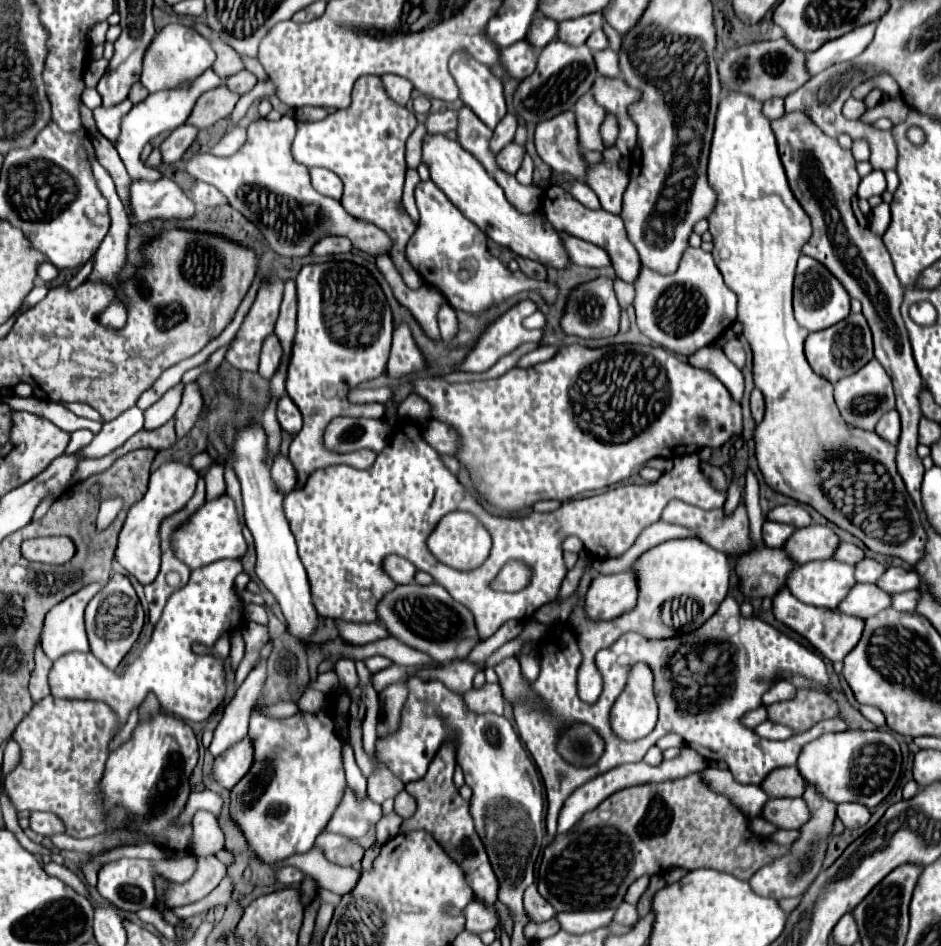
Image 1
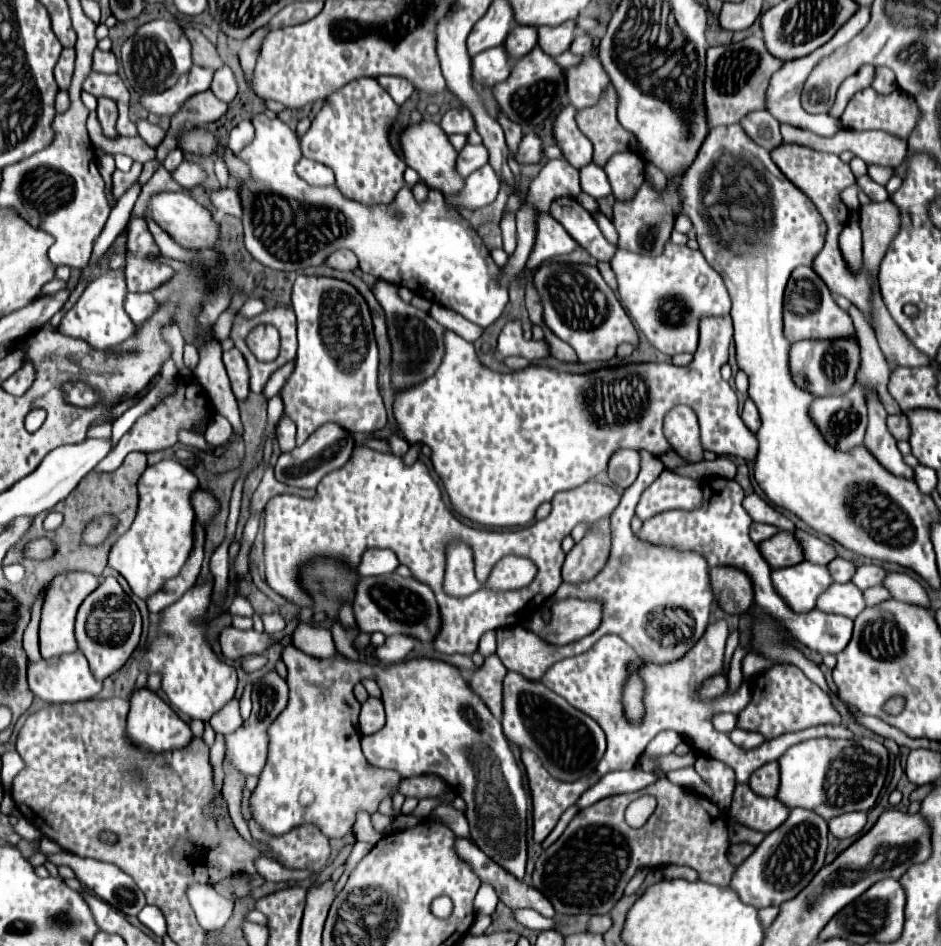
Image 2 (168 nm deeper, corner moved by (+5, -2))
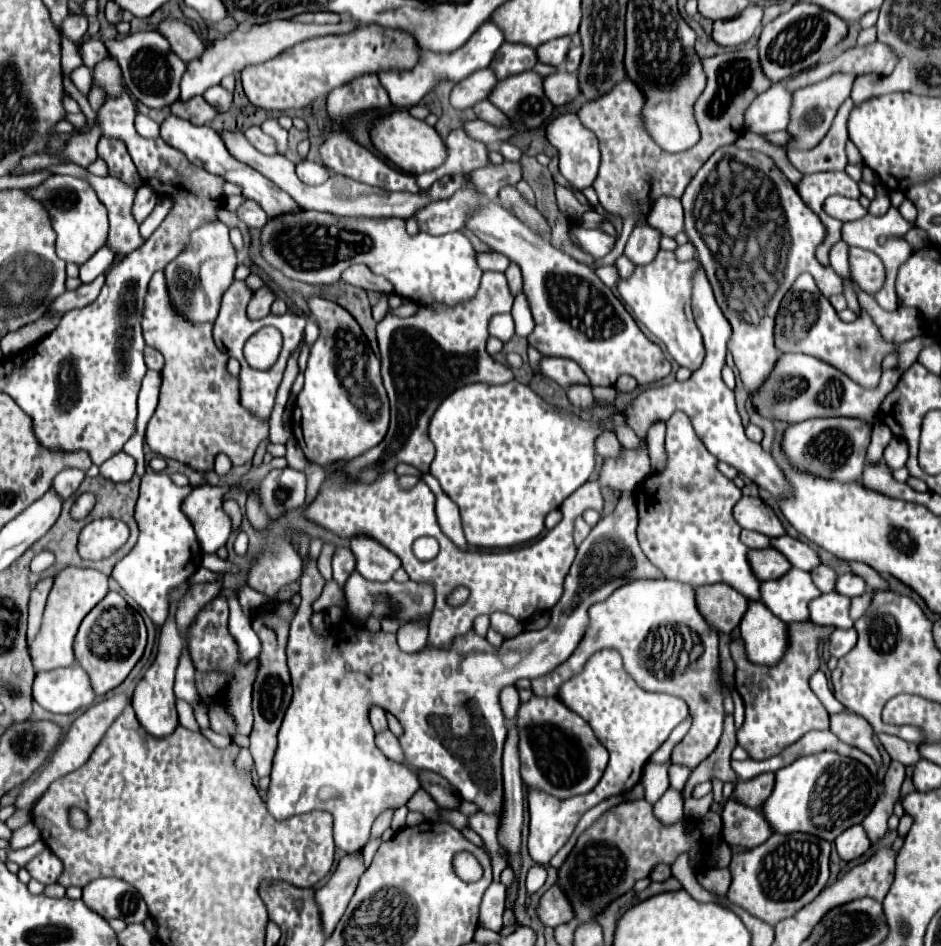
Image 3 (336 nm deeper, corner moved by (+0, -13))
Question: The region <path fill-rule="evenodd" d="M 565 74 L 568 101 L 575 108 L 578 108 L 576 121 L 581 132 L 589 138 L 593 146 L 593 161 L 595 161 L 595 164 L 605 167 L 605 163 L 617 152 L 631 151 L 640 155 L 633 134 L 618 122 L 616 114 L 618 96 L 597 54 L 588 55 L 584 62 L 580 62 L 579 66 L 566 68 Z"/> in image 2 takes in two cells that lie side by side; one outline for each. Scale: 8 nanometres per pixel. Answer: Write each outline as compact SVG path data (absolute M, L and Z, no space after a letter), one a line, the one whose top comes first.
M597 54L588 55L579 66L566 68L565 74L568 101L578 109L599 103L600 97L612 85Z
M610 85L603 97L600 97L599 103L576 112L579 129L593 146L593 161L602 167L617 152L631 151L640 155L633 134L618 122L617 104L618 96L614 86Z

